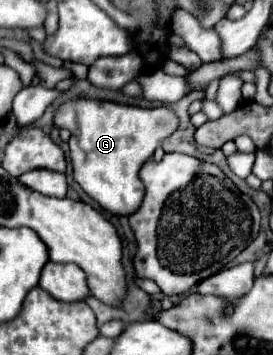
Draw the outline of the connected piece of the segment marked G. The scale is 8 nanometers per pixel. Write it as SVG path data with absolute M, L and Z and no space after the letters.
M78 96L56 108L54 124L56 128L68 128L72 132L68 142L70 160L74 166L74 180L80 188L104 210L128 216L140 206L144 196L138 170L152 158L156 146L178 128L178 118L166 106L142 108Z

